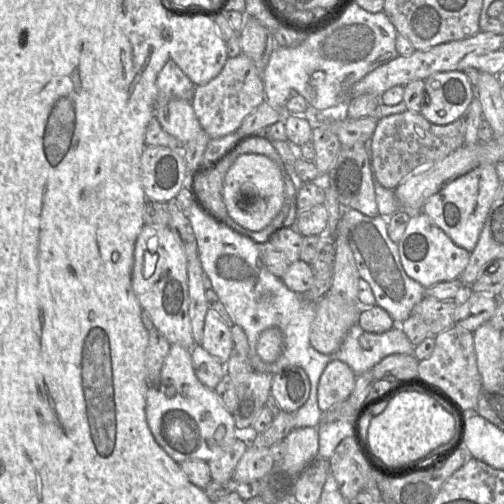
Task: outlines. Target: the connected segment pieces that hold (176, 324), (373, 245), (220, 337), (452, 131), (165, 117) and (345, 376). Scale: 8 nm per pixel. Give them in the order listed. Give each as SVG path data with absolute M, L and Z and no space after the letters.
M144 225L134 248L132 287L154 326L172 344L186 348L196 345L191 331L188 292L188 258L168 226Z
M342 208L336 233L346 237L351 247L359 276L369 283L373 291L376 304L385 309L396 324L401 325L401 323L411 315L414 306L426 295L425 288L406 274L401 264L398 246L388 236L387 218L384 218L379 214L374 217L369 217L358 210Z
M208 309L200 345L215 359L226 364L232 351L231 330L218 314Z
M406 110L378 120L370 140L374 178L387 189L396 189L409 175L433 164L462 147L466 132L465 115L448 125L436 125L420 113Z
M172 98L156 104L155 118L162 128L185 145L204 131L197 119L191 101Z
M331 361L324 369L318 384L319 409L326 412L346 400L352 393L357 375L344 362Z

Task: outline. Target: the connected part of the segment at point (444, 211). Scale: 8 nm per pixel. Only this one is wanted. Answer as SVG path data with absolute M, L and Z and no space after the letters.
M480 165L432 195L424 203L421 211L427 214L456 245L471 253L478 242L490 206L501 184L495 165Z

